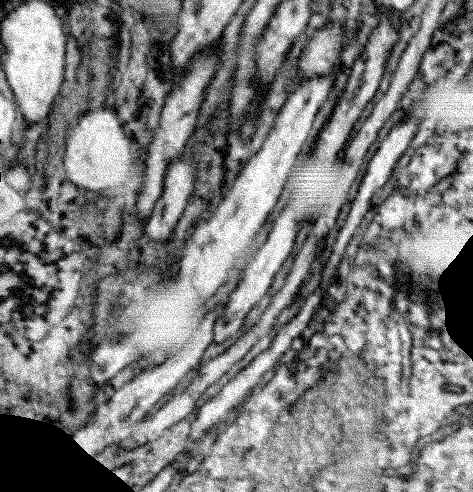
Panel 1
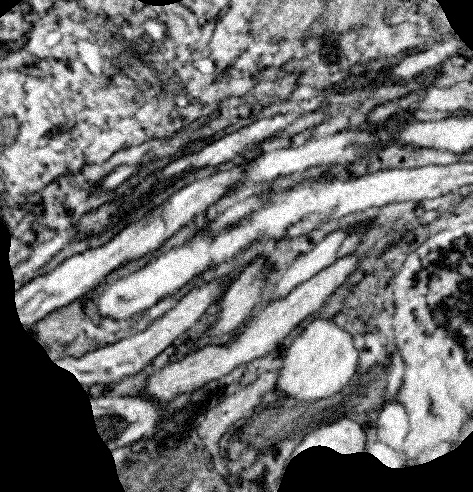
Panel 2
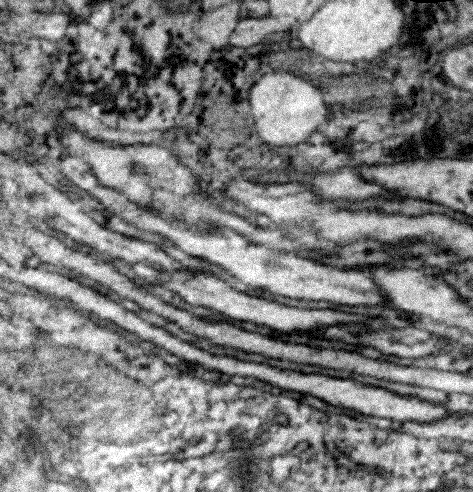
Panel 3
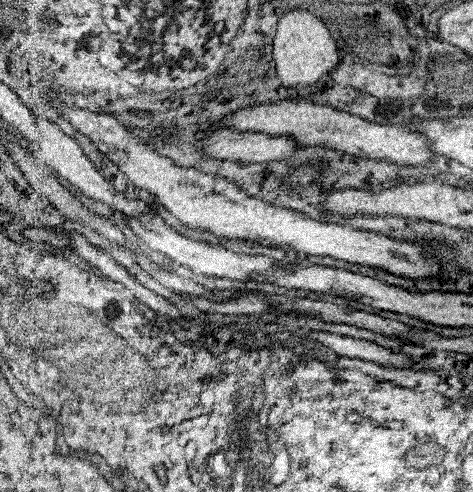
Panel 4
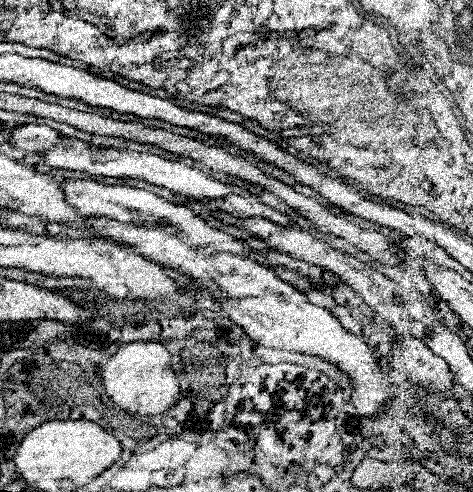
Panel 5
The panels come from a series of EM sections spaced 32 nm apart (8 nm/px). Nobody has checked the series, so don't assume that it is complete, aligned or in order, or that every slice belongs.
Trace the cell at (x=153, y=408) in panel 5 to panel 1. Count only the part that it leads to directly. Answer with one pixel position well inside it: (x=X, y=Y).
(x=98, y=152)

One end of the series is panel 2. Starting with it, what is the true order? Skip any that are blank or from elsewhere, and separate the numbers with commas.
2, 4, 1, 3, 5

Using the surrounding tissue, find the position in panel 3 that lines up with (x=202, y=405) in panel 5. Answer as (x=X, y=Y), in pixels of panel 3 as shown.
(x=221, y=84)

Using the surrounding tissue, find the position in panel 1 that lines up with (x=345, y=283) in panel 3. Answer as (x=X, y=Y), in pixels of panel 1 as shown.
(x=284, y=129)

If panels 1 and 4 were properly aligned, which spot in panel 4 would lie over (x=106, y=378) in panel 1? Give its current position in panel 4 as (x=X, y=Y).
(x=81, y=125)

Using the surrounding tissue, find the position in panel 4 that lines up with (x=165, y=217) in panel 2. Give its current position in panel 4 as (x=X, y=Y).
(x=336, y=284)

